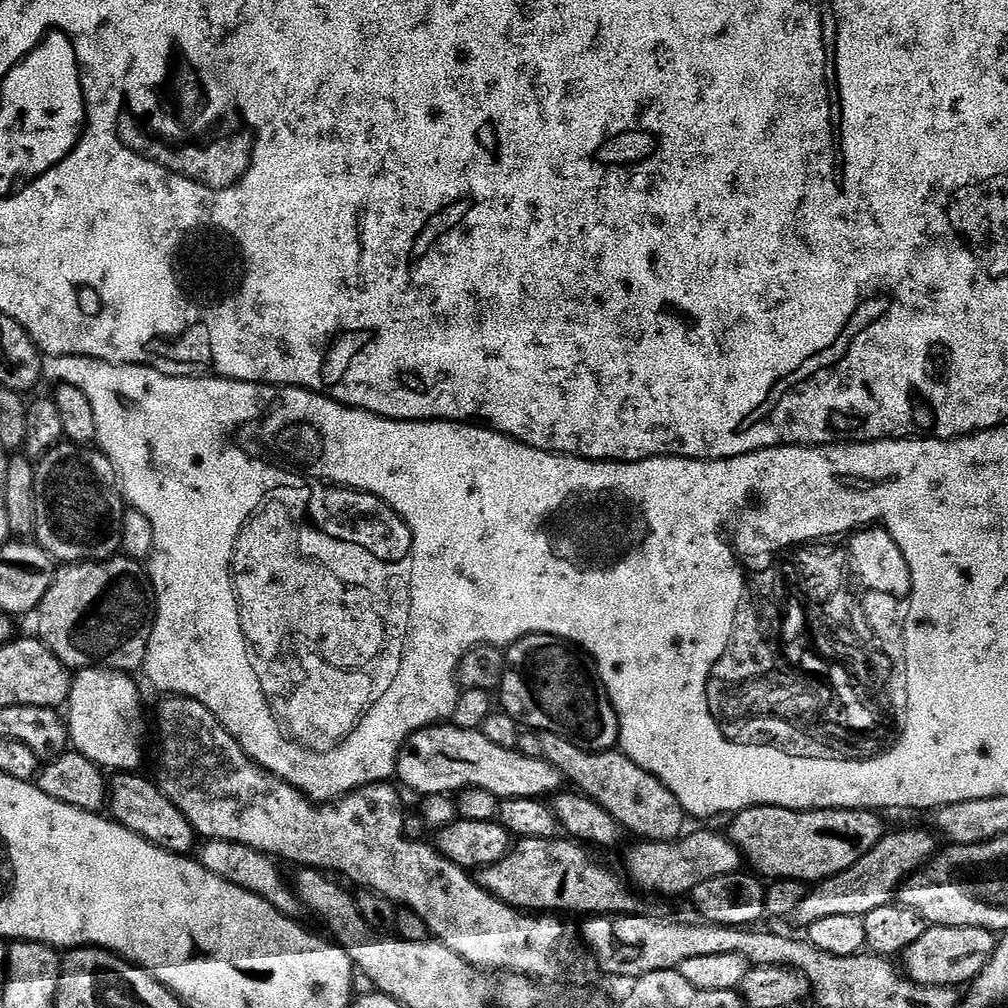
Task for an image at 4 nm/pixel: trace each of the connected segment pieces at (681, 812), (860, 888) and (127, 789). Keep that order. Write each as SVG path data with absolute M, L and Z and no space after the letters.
M543 733L539 737L540 749L539 755L550 761L553 766L560 771L561 777L565 781L568 780L575 791L589 796L594 802L598 802L598 806L602 806L611 814L619 824L624 827L625 833L632 832L644 842L653 844L667 844L669 840L679 840L685 835L684 820L686 821L686 813L684 807L678 802L678 798L668 789L658 778L654 778L654 774L650 774L646 770L642 770L629 756L624 755L619 750L609 750L607 752L588 752L585 748L574 746L574 742L570 742L566 738L562 738L558 734Z
M908 828L905 832L889 831L876 843L874 850L850 866L850 870L842 870L842 874L819 881L797 906L795 919L807 926L822 922L822 918L835 918L841 914L864 917L870 914L870 910L878 910L878 906L893 903L905 881L915 876L920 869L927 868L937 855L937 837L931 831L928 832L920 828Z
M135 771L123 774L113 775L110 780L110 816L116 823L120 824L126 830L130 830L134 834L138 834L143 840L149 840L154 846L166 849L167 852L178 852L181 854L191 853L191 848L197 847L198 833L192 827L192 823L186 818L186 814L182 814L182 810L178 810L178 806L174 806L174 802L170 802L170 798L166 798L166 794L162 794L160 785L148 780L144 776L136 776Z

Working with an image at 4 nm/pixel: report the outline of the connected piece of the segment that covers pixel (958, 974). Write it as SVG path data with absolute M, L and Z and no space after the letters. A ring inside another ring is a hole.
M930 926L922 934L922 938L918 938L918 942L914 942L914 946L910 946L902 954L903 971L914 982L918 982L922 986L938 986L939 988L956 988L964 984L971 985L982 969L992 960L992 955L996 952L998 943L997 933L990 930L982 930L974 926Z

